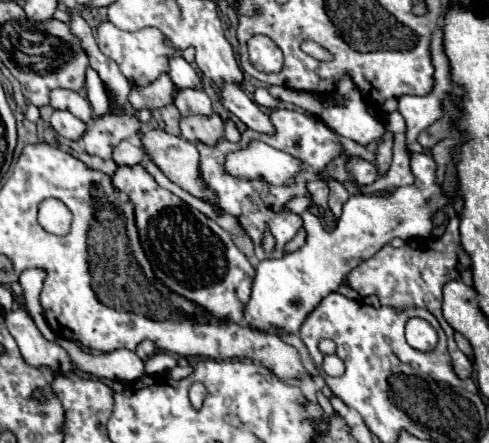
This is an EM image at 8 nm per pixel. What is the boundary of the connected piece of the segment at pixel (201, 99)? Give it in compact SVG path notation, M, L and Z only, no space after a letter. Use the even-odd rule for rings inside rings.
M176 89L176 99L174 105L178 107L180 115L192 115L192 113L202 113L202 115L212 115L212 105L210 97L202 89Z

